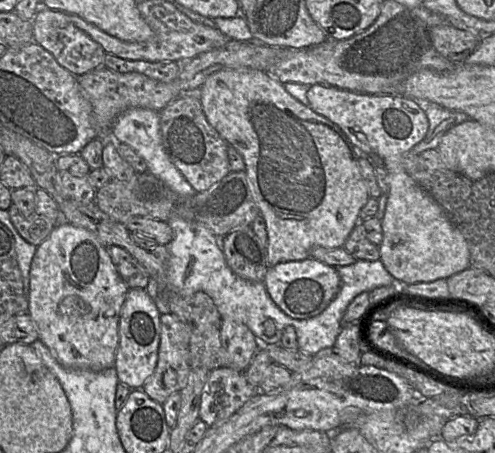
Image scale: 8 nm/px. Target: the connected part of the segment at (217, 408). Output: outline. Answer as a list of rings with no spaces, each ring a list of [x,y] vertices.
[[[230,367],[213,369],[201,395],[199,420],[203,421],[208,427],[224,421],[237,412],[257,392],[257,387],[247,381],[243,371],[237,371]]]

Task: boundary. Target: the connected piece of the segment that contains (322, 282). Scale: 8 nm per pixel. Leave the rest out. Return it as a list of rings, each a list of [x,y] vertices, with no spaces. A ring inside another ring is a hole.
[[[308,257],[271,266],[263,284],[271,299],[286,315],[294,319],[308,319],[320,314],[335,298],[340,277],[335,267]]]

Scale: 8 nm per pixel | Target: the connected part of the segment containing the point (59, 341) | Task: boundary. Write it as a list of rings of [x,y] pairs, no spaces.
[[[69,223],[56,226],[50,235],[39,245],[31,262],[29,273],[29,294],[27,313],[31,316],[37,331],[38,338],[50,349],[56,360],[64,367],[71,369],[85,369],[100,372],[105,369],[113,368],[115,356],[119,344],[119,318],[121,307],[125,301],[129,287],[119,275],[116,267],[104,247],[90,231],[71,225]]]

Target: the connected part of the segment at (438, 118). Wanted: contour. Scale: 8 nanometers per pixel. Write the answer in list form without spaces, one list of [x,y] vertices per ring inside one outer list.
[[[426,101],[416,102],[425,112],[429,122],[427,135],[411,150],[417,155],[426,150],[437,149],[442,136],[449,128],[470,119],[465,113],[460,111],[449,110]]]

